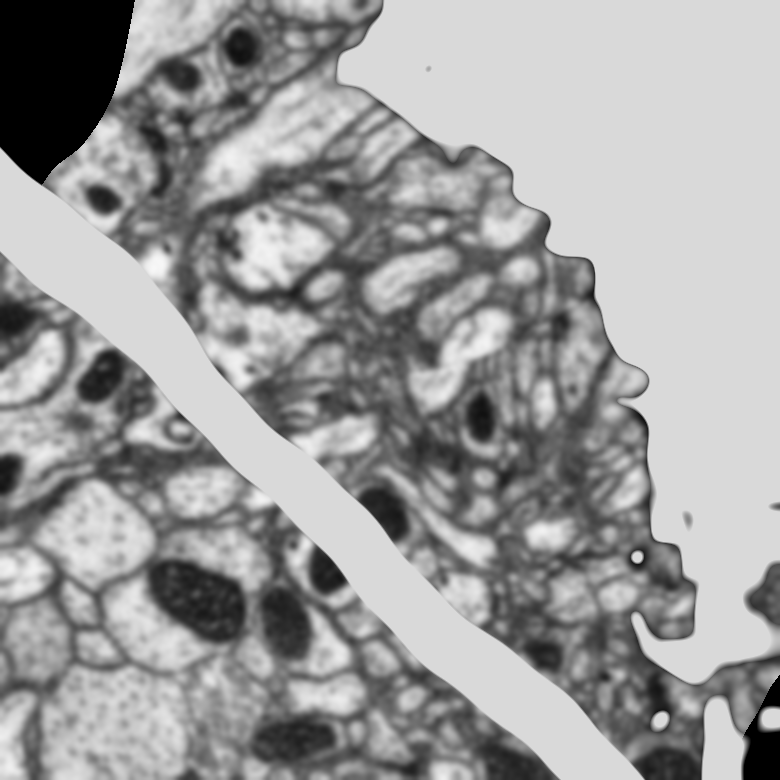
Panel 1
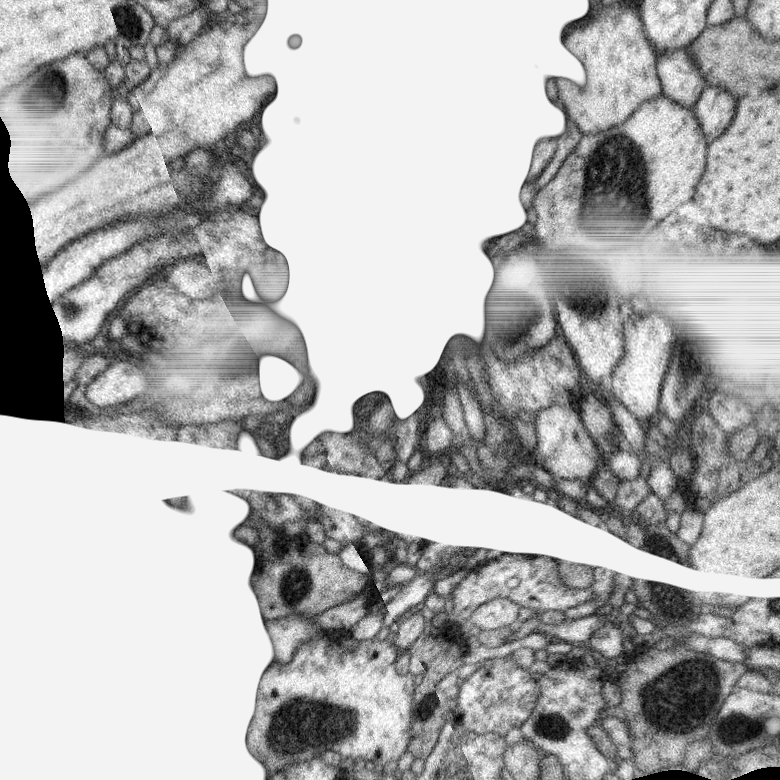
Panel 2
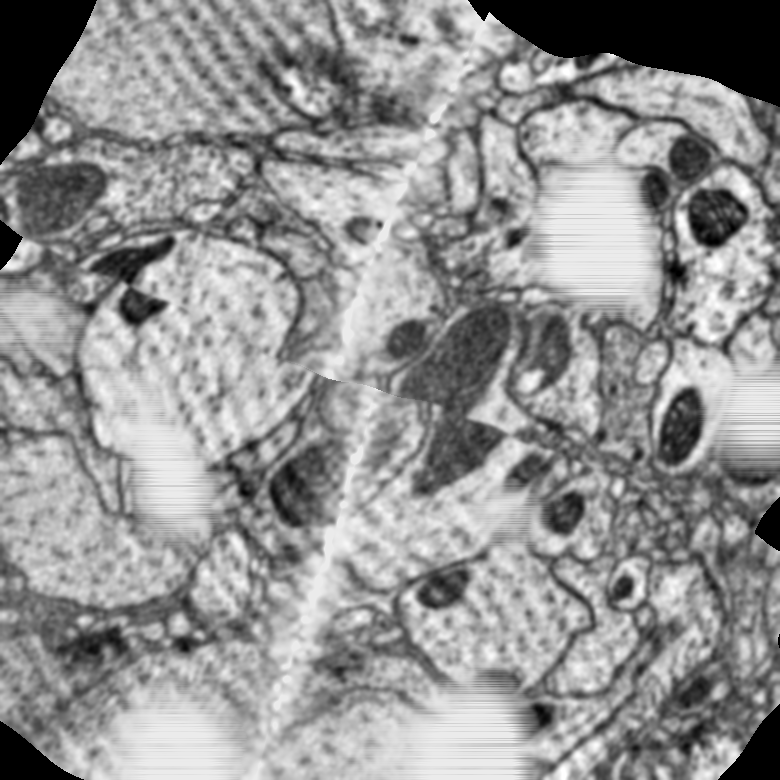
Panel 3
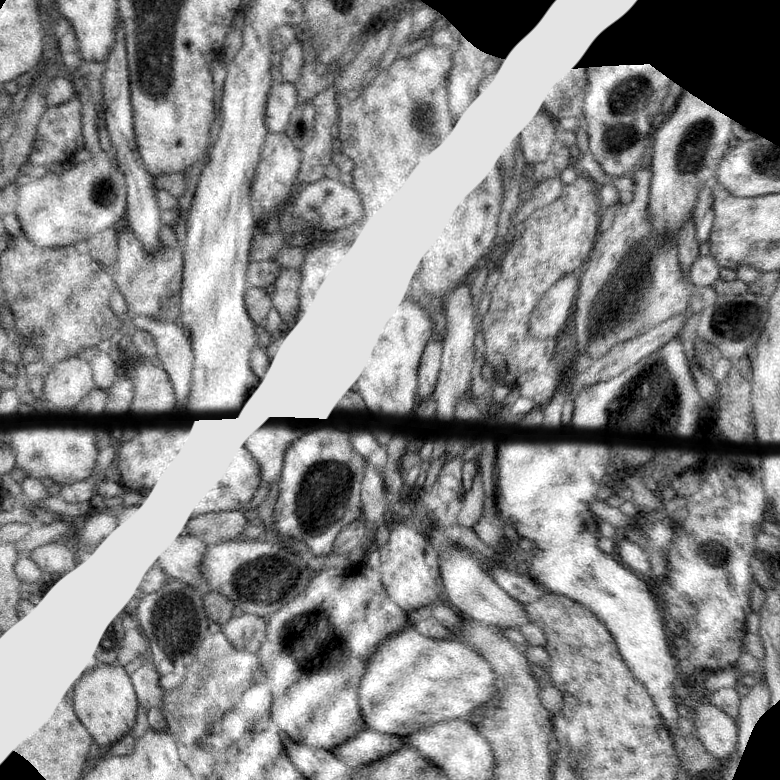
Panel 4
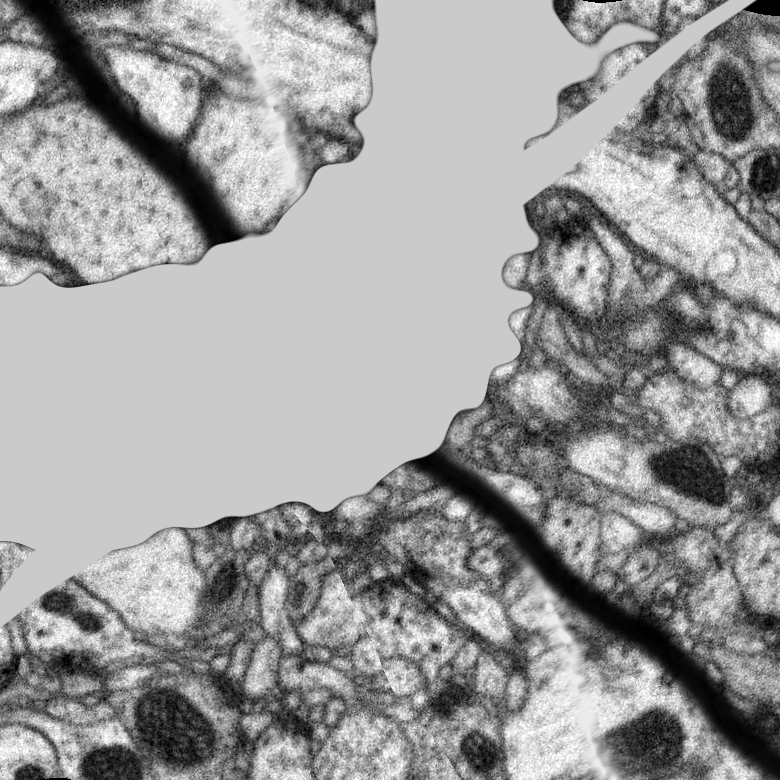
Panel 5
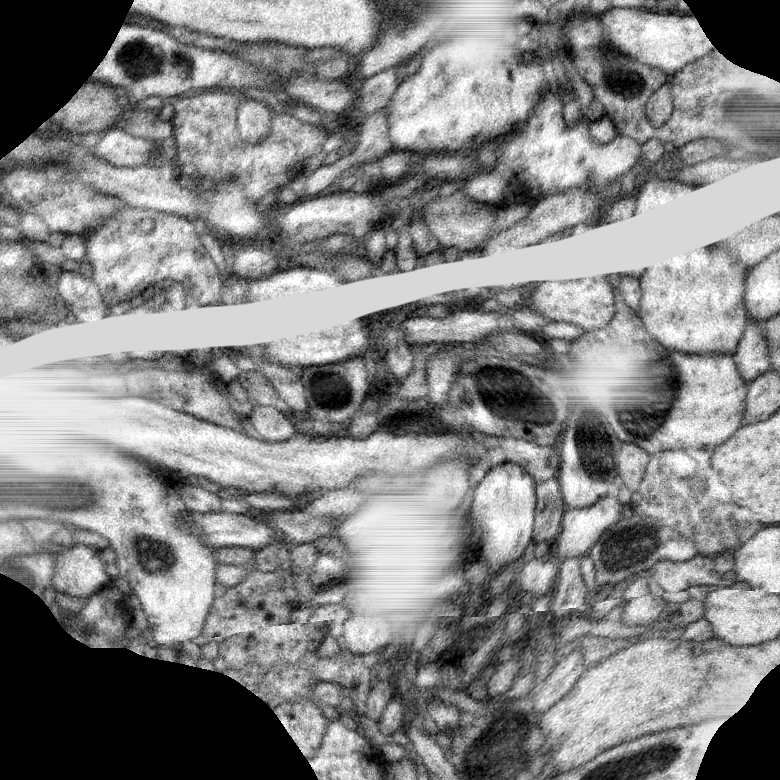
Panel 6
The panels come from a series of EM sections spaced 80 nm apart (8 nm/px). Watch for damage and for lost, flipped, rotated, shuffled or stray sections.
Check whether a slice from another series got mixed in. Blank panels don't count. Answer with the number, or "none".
3

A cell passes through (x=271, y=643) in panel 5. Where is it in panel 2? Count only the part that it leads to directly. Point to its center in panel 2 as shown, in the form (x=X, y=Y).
(x=606, y=639)

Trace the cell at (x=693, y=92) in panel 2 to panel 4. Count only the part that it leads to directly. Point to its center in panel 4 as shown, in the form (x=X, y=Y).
(x=368, y=745)

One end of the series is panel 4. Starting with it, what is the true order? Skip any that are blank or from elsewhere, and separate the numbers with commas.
4, 6, 1, 2, 5

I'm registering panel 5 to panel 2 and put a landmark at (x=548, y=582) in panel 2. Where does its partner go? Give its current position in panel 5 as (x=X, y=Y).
(x=329, y=605)

